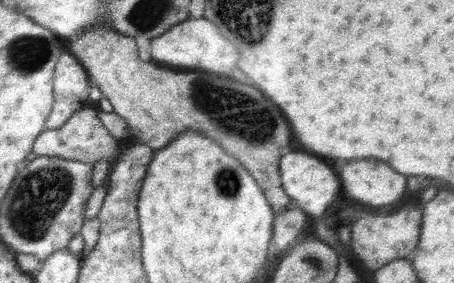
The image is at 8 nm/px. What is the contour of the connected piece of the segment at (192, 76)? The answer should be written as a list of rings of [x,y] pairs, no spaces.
[[[107,20],[85,28],[76,41],[70,41],[68,50],[87,70],[91,83],[110,100],[113,112],[124,118],[132,140],[156,152],[181,132],[198,131],[213,138],[224,152],[242,164],[260,185],[274,214],[280,214],[294,205],[283,191],[279,176],[282,148],[286,148],[292,138],[288,122],[284,120],[280,108],[276,108],[276,104],[272,104],[260,90],[230,80],[244,80],[242,77],[222,75],[216,86],[216,76],[212,72],[202,72],[200,82],[198,72],[184,74],[165,70],[155,62],[142,61],[138,56],[136,39],[116,32]]]

